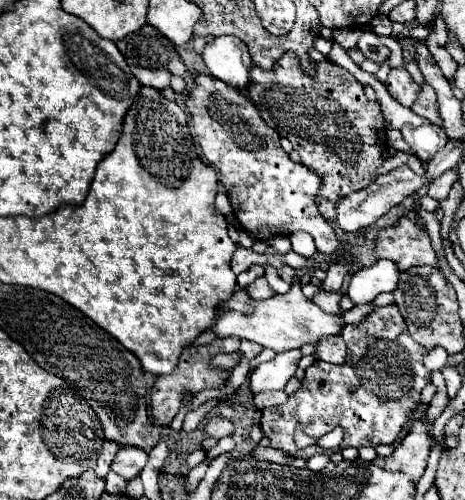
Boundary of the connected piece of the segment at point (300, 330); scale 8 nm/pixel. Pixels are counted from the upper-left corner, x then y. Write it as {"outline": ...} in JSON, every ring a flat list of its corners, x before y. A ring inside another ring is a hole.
{"outline":[[293,284,289,292,275,294,267,300,251,300,245,290,237,290,229,302,219,308,219,318,215,324,215,332,219,338,237,336,247,338,251,342,261,344,263,348,271,348,277,354,285,350,301,348,303,344,319,344,321,338,339,336,345,322,337,314,323,312,317,304,313,304,301,292,299,284]]}

